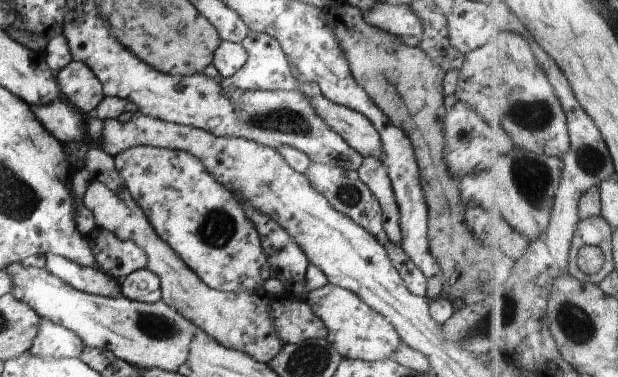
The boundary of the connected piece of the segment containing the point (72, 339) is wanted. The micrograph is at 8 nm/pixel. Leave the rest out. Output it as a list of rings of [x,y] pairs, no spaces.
[[[43,319],[37,336],[27,352],[41,358],[78,358],[83,349],[83,341],[76,333]]]

